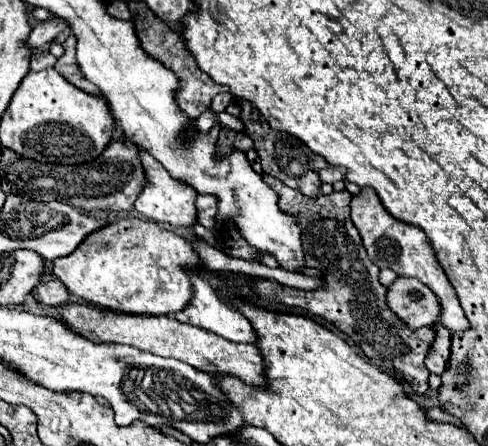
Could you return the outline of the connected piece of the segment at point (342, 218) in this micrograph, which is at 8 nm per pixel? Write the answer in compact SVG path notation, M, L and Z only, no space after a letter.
M262 175L262 179L278 193L280 211L296 217L298 227L302 231L304 267L318 269L322 273L324 287L314 291L302 291L280 285L274 279L254 277L254 283L250 285L252 291L262 301L284 303L286 307L300 307L310 311L312 315L324 317L338 331L348 335L362 349L370 363L382 367L384 371L394 373L398 379L408 383L414 393L426 393L430 373L424 365L424 359L434 341L434 329L412 331L404 321L400 321L400 317L396 317L390 311L386 303L388 287L384 287L378 281L380 269L374 263L370 263L362 239L354 223L350 221L352 195L348 191L332 191L330 195L320 195L312 199L296 189L286 187L272 175Z

